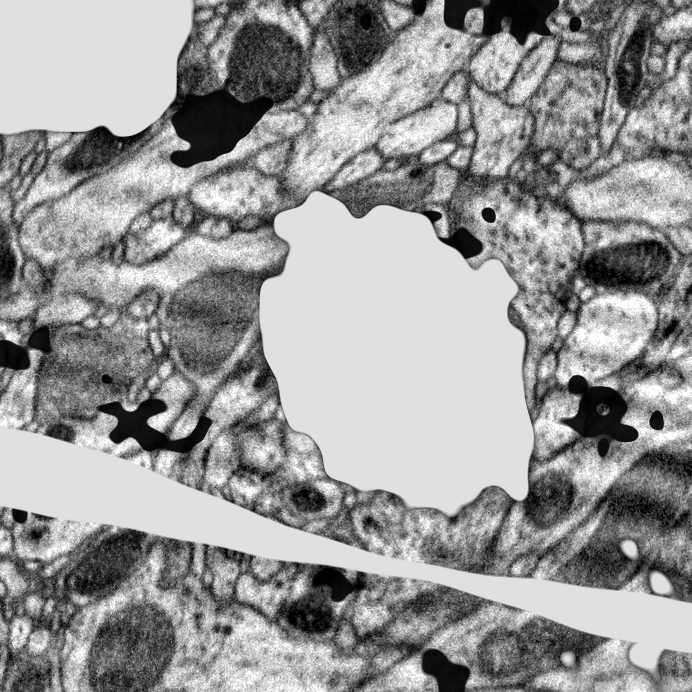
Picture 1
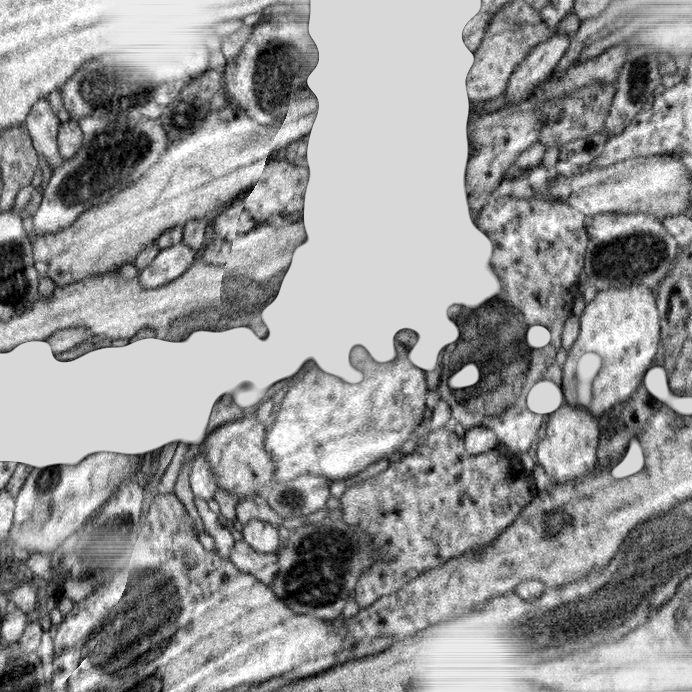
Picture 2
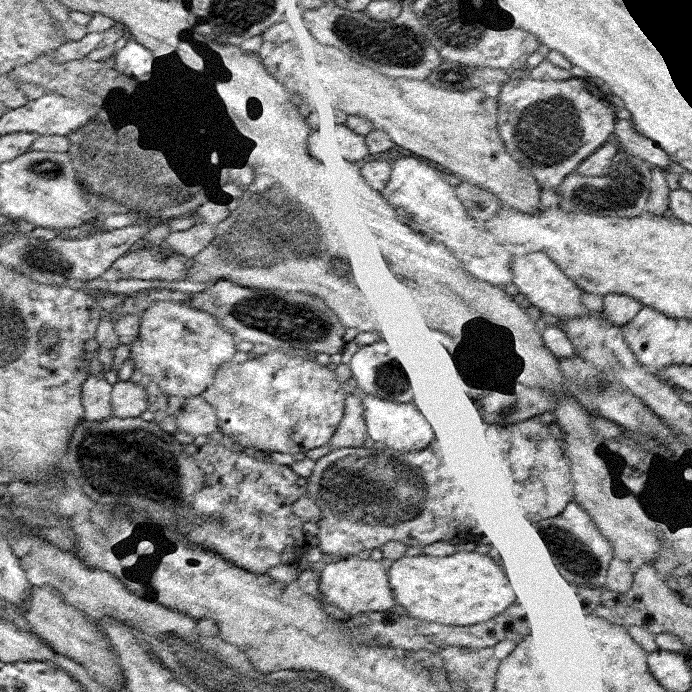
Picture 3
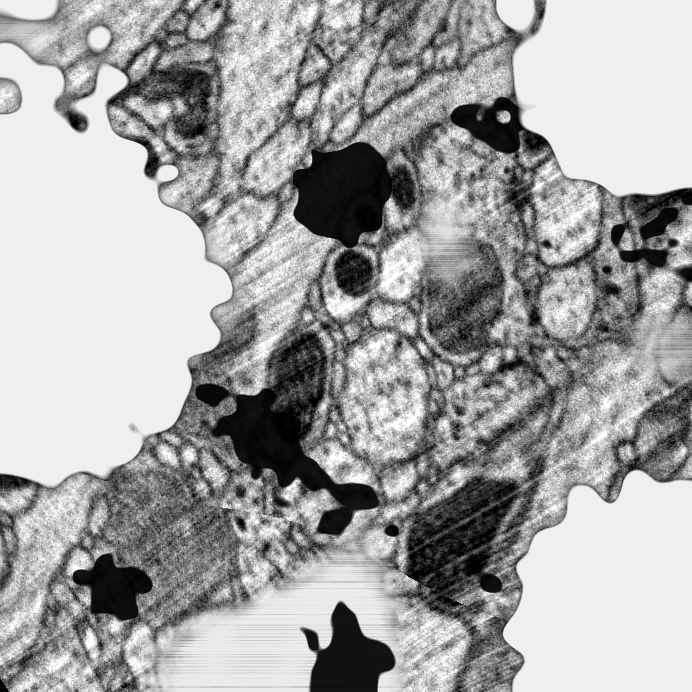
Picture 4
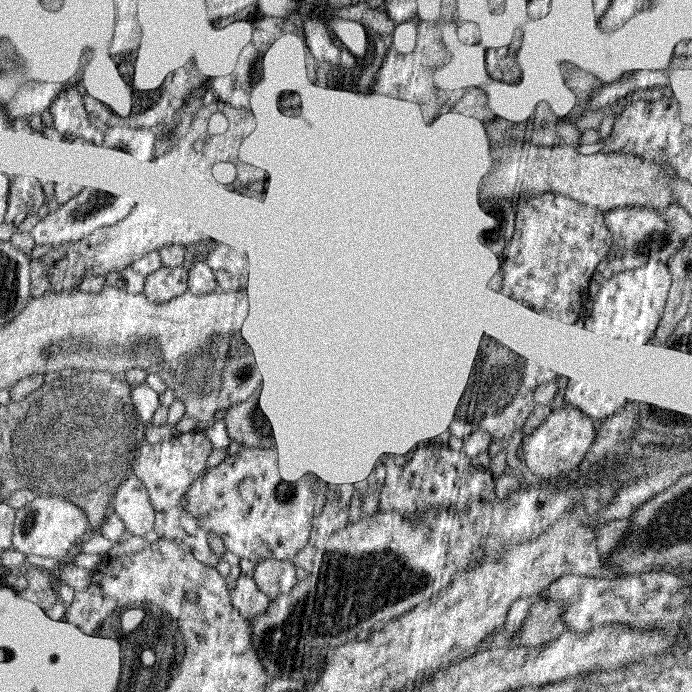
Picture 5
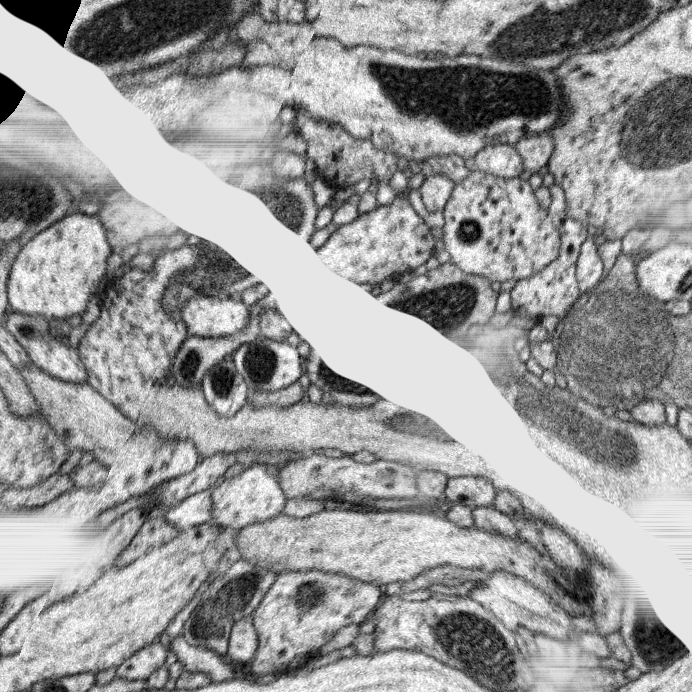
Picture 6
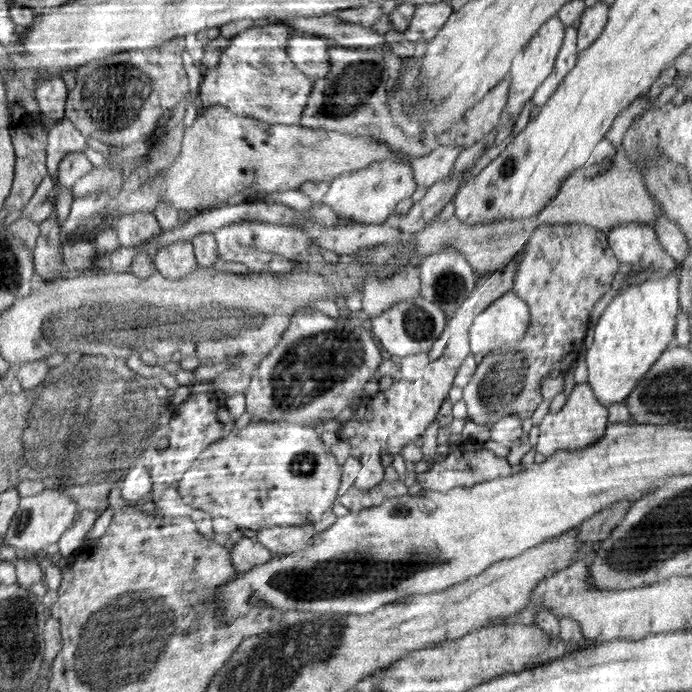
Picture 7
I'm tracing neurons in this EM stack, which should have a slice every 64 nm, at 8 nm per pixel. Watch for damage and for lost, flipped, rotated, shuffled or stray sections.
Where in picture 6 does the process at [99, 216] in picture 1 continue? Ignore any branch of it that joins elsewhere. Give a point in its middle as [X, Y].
[379, 547]

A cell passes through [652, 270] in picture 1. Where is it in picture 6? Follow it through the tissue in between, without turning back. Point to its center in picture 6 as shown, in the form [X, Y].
[48, 354]

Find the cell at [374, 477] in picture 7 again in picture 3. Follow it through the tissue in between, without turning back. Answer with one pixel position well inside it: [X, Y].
[192, 418]

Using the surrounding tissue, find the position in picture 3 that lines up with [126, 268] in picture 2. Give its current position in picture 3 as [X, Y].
[303, 110]

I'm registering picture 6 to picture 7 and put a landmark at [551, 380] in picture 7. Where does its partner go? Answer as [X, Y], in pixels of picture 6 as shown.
[146, 272]

